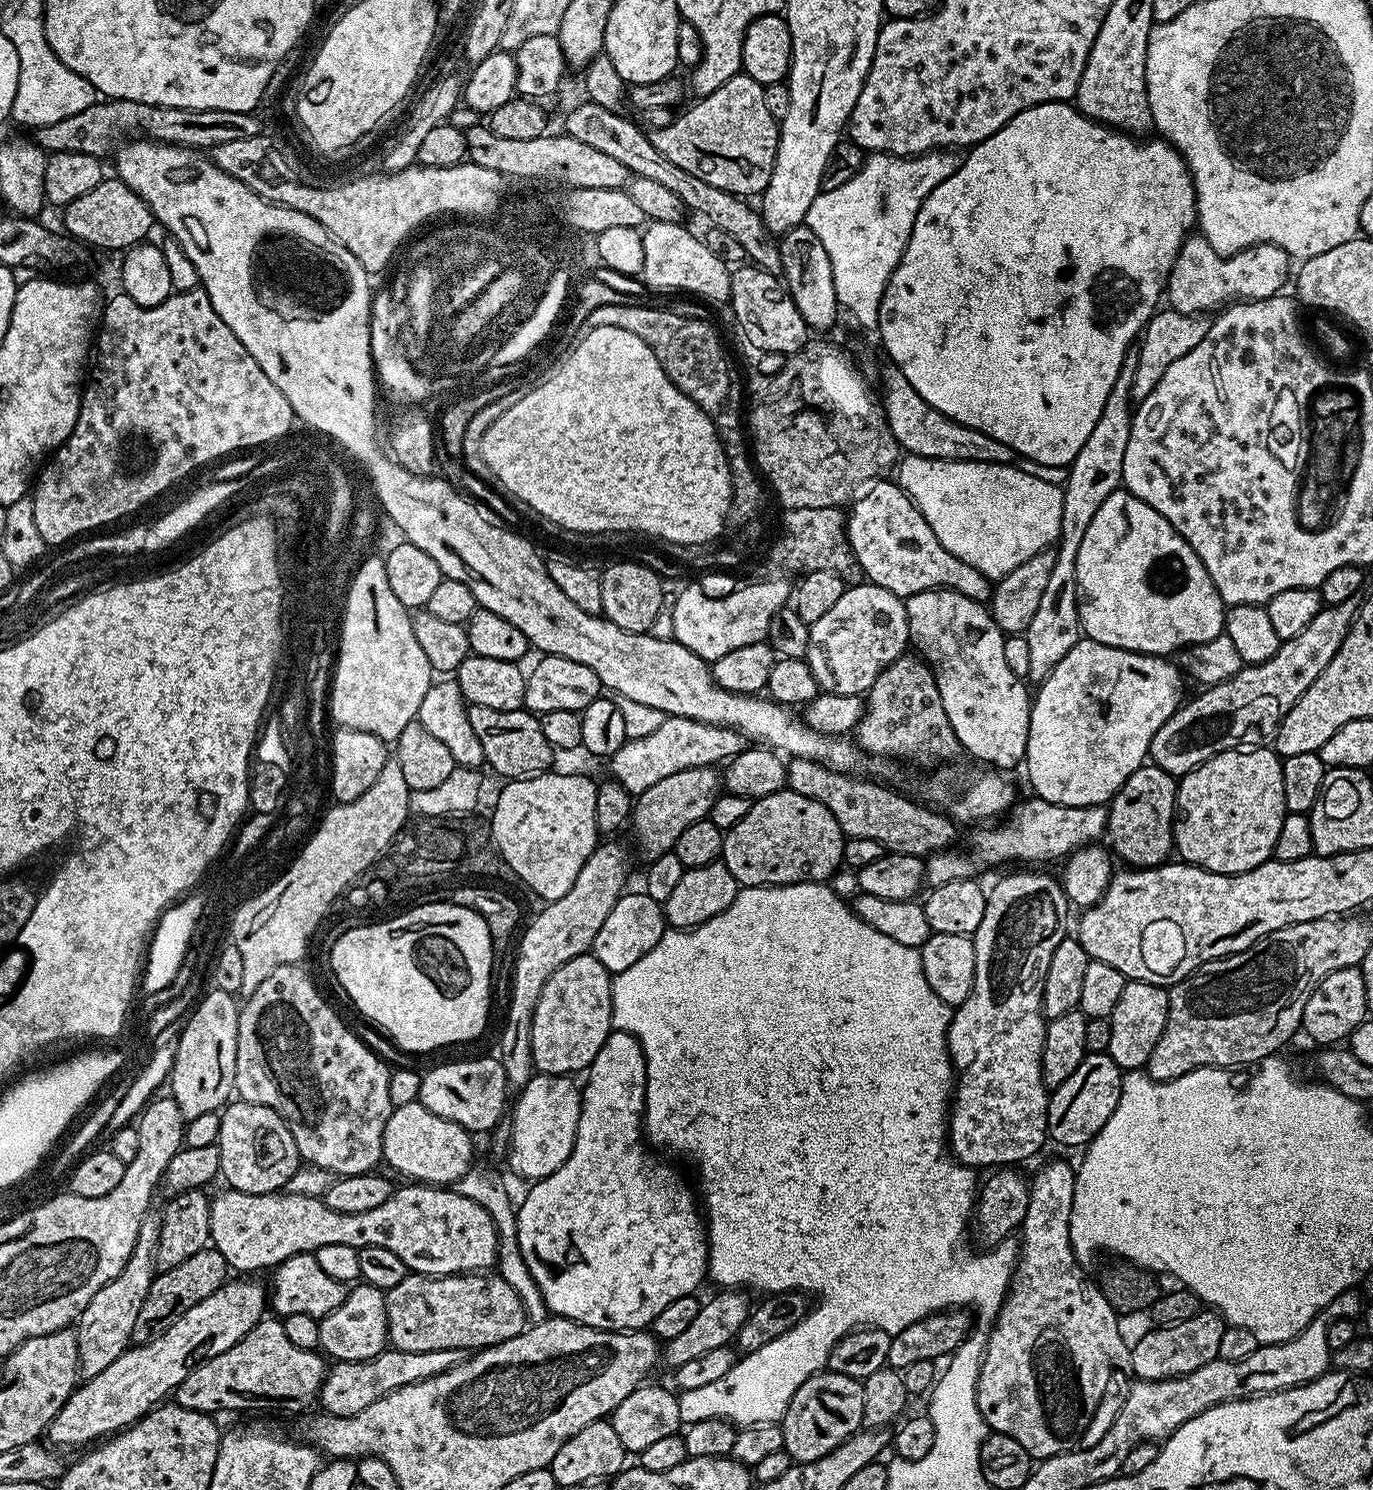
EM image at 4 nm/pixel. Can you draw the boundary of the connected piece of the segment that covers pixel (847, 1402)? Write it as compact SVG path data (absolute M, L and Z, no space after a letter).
M821 1370L815 1376L806 1378L798 1390L794 1390L794 1398L790 1398L790 1406L786 1406L786 1414L782 1421L784 1430L784 1451L790 1454L790 1458L796 1464L809 1464L834 1450L846 1438L862 1428L862 1383L850 1378L846 1374Z

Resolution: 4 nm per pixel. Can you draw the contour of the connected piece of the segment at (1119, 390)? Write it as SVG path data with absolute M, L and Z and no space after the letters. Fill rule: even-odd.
M1128 351L1122 362L1122 370L1110 390L1110 398L1106 398L1106 406L1102 406L1102 414L1098 418L1098 426L1090 430L1090 438L1086 438L1086 446L1078 450L1068 468L1068 479L1063 485L1064 501L1062 502L1062 526L1060 539L1055 547L1056 558L1054 571L1050 573L1046 591L1034 618L1030 618L1030 626L1022 633L1026 638L1026 646L1030 646L1030 670L1027 674L1029 681L1041 682L1074 650L1074 646L1082 638L1080 631L1080 615L1078 614L1078 546L1082 546L1082 538L1086 538L1086 530L1094 514L1098 514L1098 506L1110 498L1121 487L1122 458L1126 458L1126 442L1130 442L1130 426L1134 401L1132 387L1134 374L1138 370L1138 355Z

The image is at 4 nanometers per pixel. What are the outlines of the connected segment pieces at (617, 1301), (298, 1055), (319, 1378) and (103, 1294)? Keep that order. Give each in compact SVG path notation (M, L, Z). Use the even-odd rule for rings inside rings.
M612 1031L606 1038L602 1050L594 1058L594 1062L586 1070L588 1085L582 1088L580 1102L580 1117L578 1118L578 1130L574 1150L554 1174L535 1181L532 1188L524 1196L524 1201L519 1201L516 1213L517 1242L521 1248L522 1258L525 1259L529 1272L541 1291L545 1306L552 1316L564 1316L567 1320L573 1320L579 1324L585 1324L591 1328L601 1328L607 1332L630 1332L644 1330L652 1325L654 1318L674 1302L674 1298L693 1295L700 1283L705 1283L708 1271L708 1237L706 1224L702 1219L701 1209L698 1207L698 1196L684 1185L684 1180L668 1164L659 1164L646 1149L644 1131L644 1099L646 1098L646 1062L644 1050L640 1047L639 1040L631 1036L629 1032Z
M287 964L278 966L254 994L250 994L243 1001L240 1010L240 1021L238 1022L238 1066L236 1067L236 1091L235 1095L239 1099L251 1104L261 1104L270 1110L274 1110L288 1123L290 1134L294 1138L296 1148L300 1152L301 1161L309 1165L316 1165L325 1168L328 1172L337 1177L353 1176L363 1172L371 1172L381 1163L384 1151L382 1150L382 1134L386 1130L386 1122L390 1118L393 1106L390 1102L390 1071L389 1065L384 1065L346 1025L340 1021L340 1016L320 997L320 992L316 989L316 984L303 972L300 964Z
M260 1319L230 1350L222 1350L222 1354L192 1368L175 1390L175 1403L209 1414L236 1412L250 1407L255 1400L269 1400L272 1404L313 1403L324 1384L325 1357L319 1351L294 1346L286 1338L283 1323L268 1319Z
M149 1214L144 1217L138 1230L138 1238L134 1242L134 1250L126 1262L126 1266L82 1310L80 1319L74 1325L78 1342L78 1358L80 1359L80 1376L87 1378L94 1374L102 1374L114 1358L118 1358L132 1344L134 1322L138 1322L138 1310L142 1310L142 1302L146 1302L146 1294L152 1285L152 1279L158 1274L155 1264L155 1250L159 1242L161 1217Z

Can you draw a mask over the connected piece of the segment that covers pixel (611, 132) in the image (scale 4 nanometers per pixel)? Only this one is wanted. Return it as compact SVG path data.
M591 102L583 103L577 108L570 109L568 117L565 118L562 128L567 135L610 155L615 161L622 162L622 166L626 166L633 177L641 176L666 186L666 189L680 196L685 209L692 211L693 208L698 215L709 220L707 223L711 227L726 230L726 234L737 239L744 248L745 257L755 267L775 276L783 273L783 260L777 237L769 232L764 224L763 215L757 209L755 212L745 197L718 190L718 186L710 186L710 182L702 182L702 178L694 178L694 174L686 174L686 170L674 166L674 162L669 162L662 154L658 154L658 150L654 150L647 131L635 119L627 120L620 112L606 110L606 106L598 106Z

